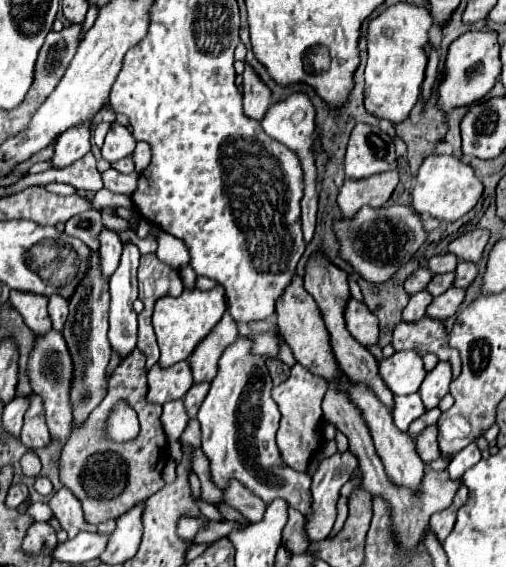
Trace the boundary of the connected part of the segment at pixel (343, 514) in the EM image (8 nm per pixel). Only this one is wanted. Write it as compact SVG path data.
M341 496L337 502L337 517L329 538L333 538L343 528L347 520L347 496Z

